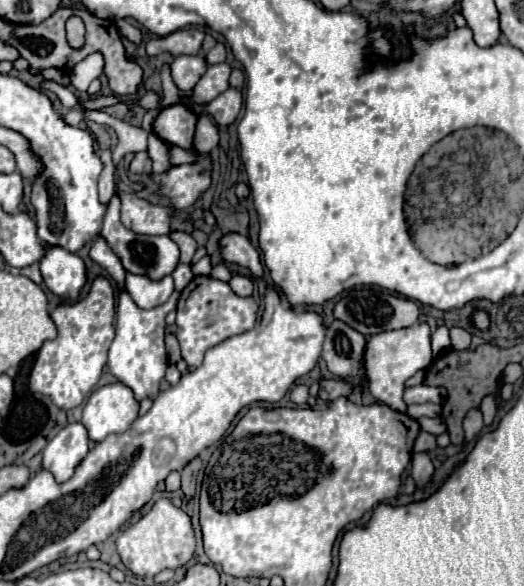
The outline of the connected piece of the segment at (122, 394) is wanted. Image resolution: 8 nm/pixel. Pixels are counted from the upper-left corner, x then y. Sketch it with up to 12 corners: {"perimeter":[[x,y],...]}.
{"perimeter":[[122,383],[96,389],[82,423],[92,441],[126,431],[140,403]]}

